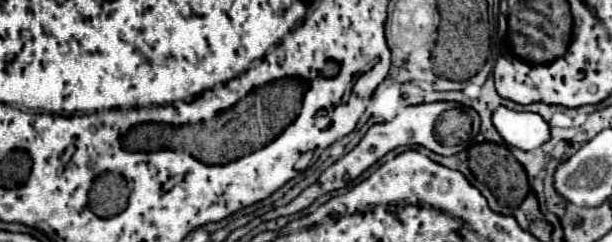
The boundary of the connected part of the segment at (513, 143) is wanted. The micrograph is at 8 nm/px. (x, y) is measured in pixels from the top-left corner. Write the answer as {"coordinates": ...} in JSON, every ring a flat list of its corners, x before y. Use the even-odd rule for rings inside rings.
{"coordinates":[[498,107,492,121,510,147,530,151,550,141,550,125,538,113]]}

